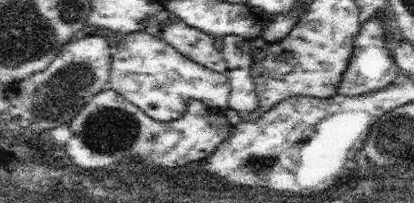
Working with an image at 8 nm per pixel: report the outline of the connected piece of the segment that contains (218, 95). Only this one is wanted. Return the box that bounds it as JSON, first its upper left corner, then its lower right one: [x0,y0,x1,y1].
[106,30,231,120]

